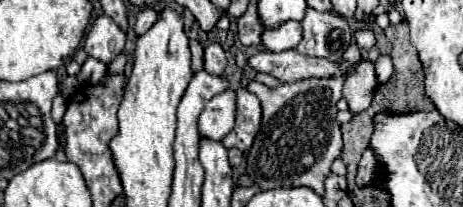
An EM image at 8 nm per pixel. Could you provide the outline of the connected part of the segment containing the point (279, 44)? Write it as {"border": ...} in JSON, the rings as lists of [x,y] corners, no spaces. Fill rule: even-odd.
{"border":[[[287,20],[279,28],[265,28],[261,34],[261,44],[271,52],[297,48],[299,42],[301,42],[301,24],[295,20]]]}

